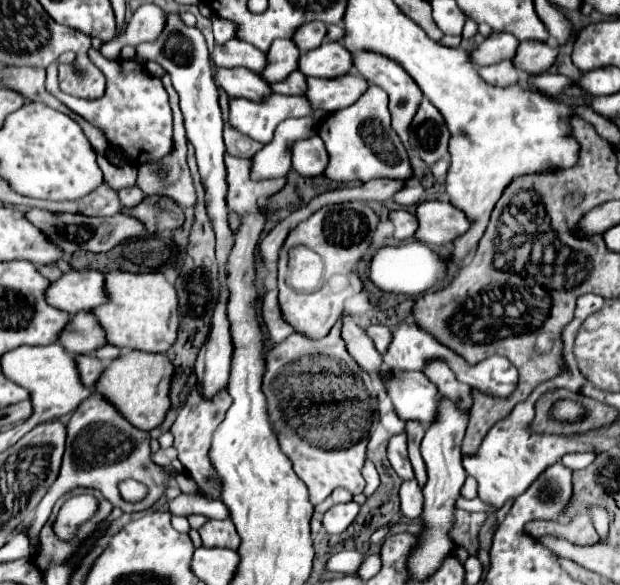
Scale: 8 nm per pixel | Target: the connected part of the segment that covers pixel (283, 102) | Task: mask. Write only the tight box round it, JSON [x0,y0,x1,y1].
[228,93,322,145]

